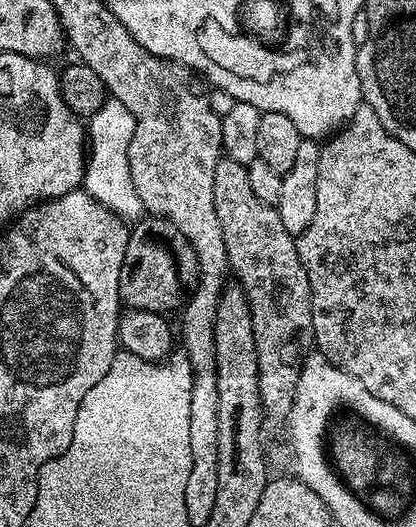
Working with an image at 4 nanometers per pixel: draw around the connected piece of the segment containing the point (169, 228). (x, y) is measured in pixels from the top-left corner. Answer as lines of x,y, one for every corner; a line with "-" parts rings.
145,216
132,223
127,240
127,252
123,256
123,268
119,272
119,296
122,307
130,310
149,310
151,313
164,315
167,311
176,311
186,301
185,274
177,263
177,258
193,258
193,249
189,241
166,218

